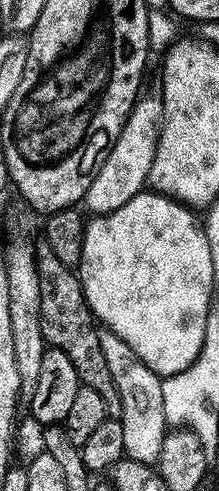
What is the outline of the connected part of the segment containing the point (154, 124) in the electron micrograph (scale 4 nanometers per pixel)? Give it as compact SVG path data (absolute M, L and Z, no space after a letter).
M157 94L139 98L134 112L126 123L120 141L111 149L108 161L100 169L96 181L92 181L92 189L88 189L84 207L94 211L95 216L111 215L113 211L124 209L128 201L147 190L150 181L150 170L158 152L160 138L160 120L164 115L164 103Z

